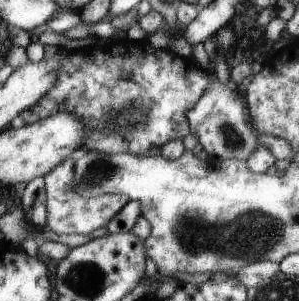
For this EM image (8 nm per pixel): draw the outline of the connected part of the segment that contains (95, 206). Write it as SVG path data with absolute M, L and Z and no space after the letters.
M66 157L62 163L52 167L44 179L45 190L45 219L43 229L50 230L57 235L76 234L84 235L97 228L104 228L108 219L112 219L118 211L129 201L124 195L105 194L82 199L82 195L68 189L68 182L74 177L75 157Z

